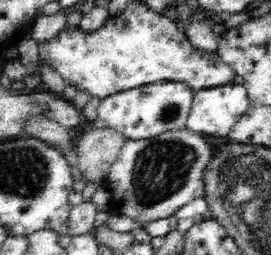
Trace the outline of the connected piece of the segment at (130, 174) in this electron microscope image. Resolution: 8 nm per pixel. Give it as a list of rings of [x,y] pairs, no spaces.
[[[188,128],[168,130],[154,138],[141,141],[126,140],[119,148],[118,158],[111,163],[110,170],[104,180],[104,185],[110,189],[111,210],[117,215],[130,217],[134,221],[149,224],[162,219],[168,219],[182,206],[191,200],[202,199],[205,196],[204,172],[214,158],[215,150],[210,147],[203,135],[192,133]]]

